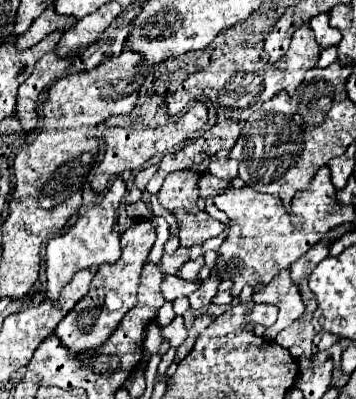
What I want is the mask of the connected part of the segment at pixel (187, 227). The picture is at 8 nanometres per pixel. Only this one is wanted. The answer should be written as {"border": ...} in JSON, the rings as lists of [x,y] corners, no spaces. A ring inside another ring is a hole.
{"border":[[[175,171],[175,173],[167,175],[167,179],[163,181],[163,187],[161,187],[159,193],[157,193],[159,203],[161,203],[169,213],[173,213],[173,215],[179,219],[179,239],[181,239],[181,245],[183,245],[183,247],[201,245],[201,243],[205,243],[207,239],[217,237],[217,235],[223,231],[223,227],[225,227],[221,221],[211,219],[207,213],[199,211],[199,207],[197,207],[197,199],[199,199],[197,181],[199,181],[199,173],[193,173],[193,171]]]}

